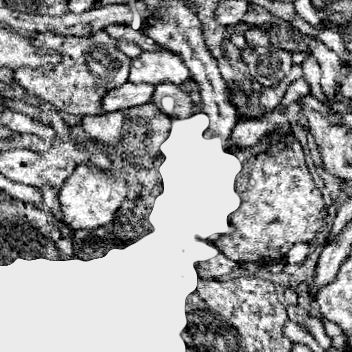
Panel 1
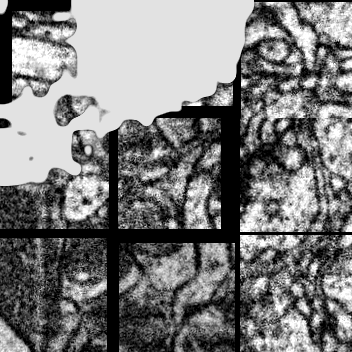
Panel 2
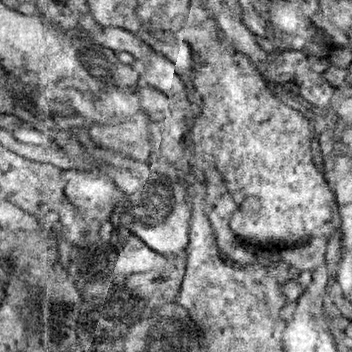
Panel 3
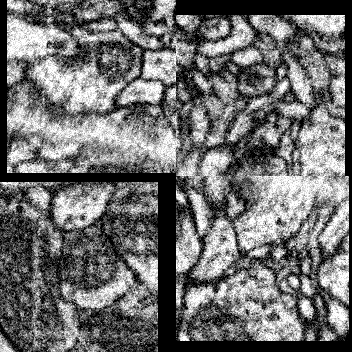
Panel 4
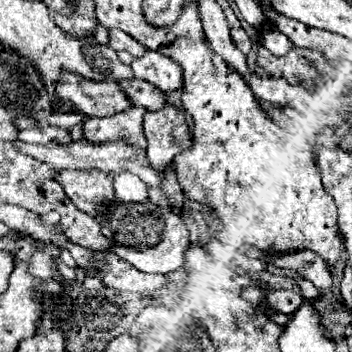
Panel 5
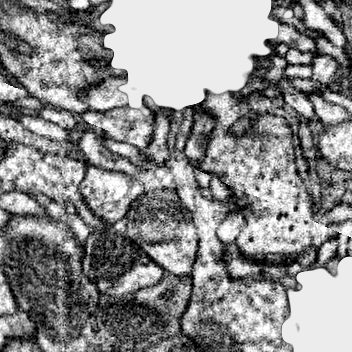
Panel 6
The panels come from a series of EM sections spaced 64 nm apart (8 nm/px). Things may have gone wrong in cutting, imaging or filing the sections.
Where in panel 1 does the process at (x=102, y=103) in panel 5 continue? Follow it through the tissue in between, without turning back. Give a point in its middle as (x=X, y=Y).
(x=124, y=96)

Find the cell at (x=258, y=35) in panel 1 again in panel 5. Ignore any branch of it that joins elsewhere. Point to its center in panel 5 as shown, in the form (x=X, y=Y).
(x=243, y=42)

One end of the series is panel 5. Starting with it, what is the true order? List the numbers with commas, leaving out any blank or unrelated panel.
5, 3, 6, 1, 4, 2

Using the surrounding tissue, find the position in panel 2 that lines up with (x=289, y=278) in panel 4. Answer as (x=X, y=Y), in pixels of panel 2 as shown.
(x=292, y=288)

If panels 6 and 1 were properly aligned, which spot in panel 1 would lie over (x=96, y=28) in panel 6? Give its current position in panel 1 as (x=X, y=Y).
(x=95, y=34)

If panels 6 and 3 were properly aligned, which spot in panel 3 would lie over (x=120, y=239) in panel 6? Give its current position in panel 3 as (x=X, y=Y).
(x=105, y=247)

